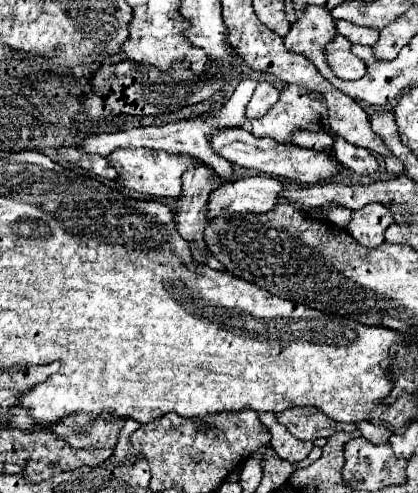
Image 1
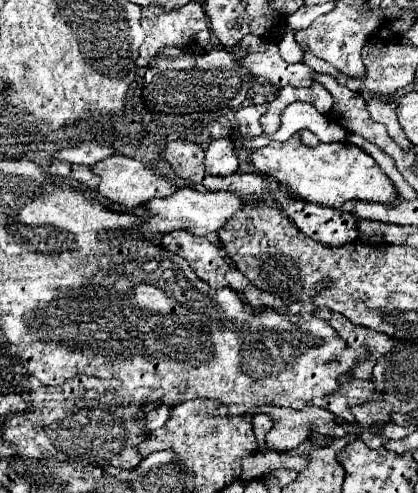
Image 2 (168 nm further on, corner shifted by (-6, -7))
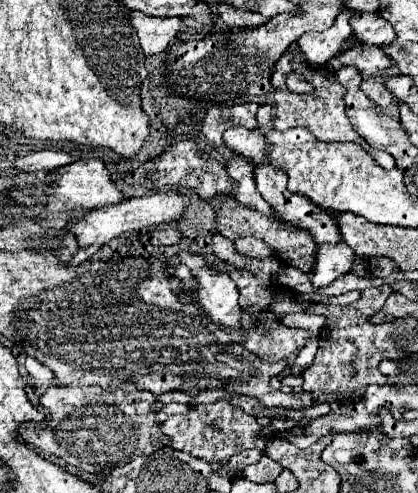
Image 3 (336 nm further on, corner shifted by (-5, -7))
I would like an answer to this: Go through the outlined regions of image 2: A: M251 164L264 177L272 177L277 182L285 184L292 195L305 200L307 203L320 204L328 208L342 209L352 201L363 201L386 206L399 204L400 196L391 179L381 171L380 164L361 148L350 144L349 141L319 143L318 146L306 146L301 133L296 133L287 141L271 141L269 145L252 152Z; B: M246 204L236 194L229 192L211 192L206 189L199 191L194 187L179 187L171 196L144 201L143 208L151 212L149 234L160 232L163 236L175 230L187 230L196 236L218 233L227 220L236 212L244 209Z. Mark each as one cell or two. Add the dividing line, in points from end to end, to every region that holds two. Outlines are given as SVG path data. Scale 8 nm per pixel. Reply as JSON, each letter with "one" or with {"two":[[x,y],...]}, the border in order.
{"A":"one","B":"one"}

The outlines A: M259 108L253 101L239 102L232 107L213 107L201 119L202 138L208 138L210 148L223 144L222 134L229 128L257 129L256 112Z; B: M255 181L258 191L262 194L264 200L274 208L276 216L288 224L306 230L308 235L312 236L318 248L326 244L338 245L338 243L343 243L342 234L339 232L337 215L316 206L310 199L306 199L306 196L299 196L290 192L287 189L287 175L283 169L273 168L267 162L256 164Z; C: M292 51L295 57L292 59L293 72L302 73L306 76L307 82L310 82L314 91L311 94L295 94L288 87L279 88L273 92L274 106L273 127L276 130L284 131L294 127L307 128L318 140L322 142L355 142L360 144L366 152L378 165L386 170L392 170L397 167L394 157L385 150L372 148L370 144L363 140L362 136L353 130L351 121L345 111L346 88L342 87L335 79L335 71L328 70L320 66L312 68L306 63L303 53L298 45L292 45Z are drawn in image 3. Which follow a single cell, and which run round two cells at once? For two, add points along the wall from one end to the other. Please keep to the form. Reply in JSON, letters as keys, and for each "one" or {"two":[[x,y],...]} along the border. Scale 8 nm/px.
{"A":"one","B":"one","C":"one"}

